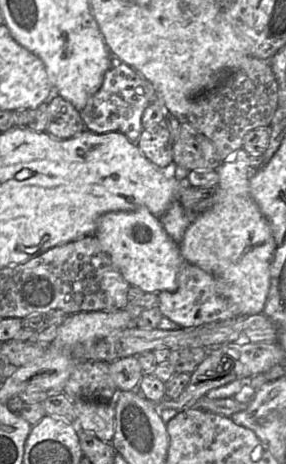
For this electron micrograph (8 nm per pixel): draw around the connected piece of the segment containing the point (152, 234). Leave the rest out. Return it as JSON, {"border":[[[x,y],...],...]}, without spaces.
{"border":[[[146,207],[101,215],[94,236],[130,285],[149,293],[177,289],[177,274],[184,261],[179,244],[166,233],[160,217],[153,215]]]}

